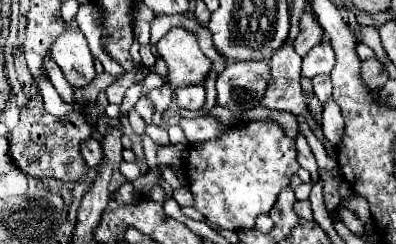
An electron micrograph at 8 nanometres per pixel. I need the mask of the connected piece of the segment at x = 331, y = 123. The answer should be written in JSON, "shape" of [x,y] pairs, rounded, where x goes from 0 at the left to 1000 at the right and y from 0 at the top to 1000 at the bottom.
{"shape":[[[828,402],[818,426],[818,508],[813,508],[813,533],[818,533],[818,557],[833,574],[833,582],[854,582],[859,574],[859,549],[869,533],[869,500],[864,500],[864,467],[859,467],[859,443],[843,426],[838,402]]]}

